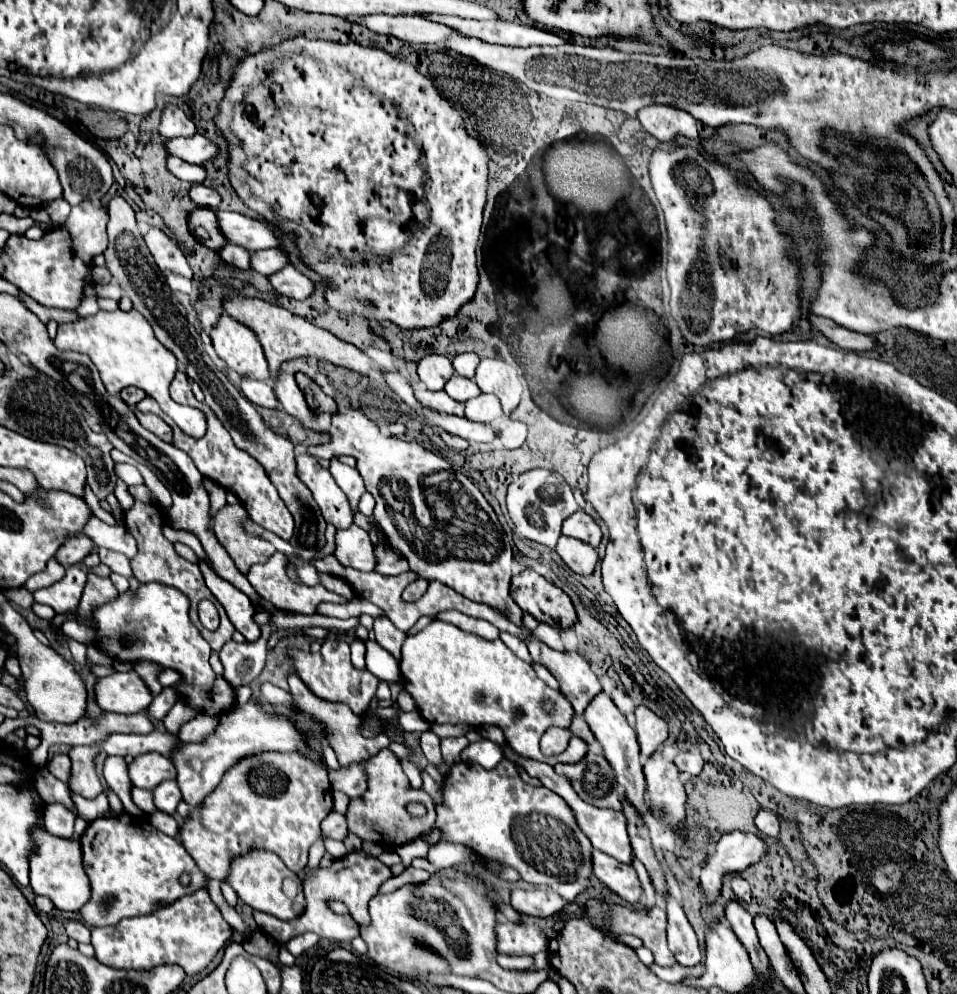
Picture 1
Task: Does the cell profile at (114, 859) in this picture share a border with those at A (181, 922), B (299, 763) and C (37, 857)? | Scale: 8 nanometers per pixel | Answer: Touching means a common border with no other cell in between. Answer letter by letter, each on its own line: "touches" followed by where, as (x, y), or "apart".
A: touches (149, 913)
B: touches (192, 858)
C: touches (87, 878)

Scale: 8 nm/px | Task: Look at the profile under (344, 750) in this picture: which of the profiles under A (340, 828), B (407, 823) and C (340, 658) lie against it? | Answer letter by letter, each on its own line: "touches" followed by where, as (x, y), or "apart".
A: apart
B: touches (376, 754)
C: touches (324, 698)

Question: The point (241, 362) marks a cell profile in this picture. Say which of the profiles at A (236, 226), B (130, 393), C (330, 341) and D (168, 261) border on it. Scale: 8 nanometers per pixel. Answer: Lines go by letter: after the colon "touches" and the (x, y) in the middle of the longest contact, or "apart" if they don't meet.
A: apart
B: apart
C: touches (255, 336)
D: apart

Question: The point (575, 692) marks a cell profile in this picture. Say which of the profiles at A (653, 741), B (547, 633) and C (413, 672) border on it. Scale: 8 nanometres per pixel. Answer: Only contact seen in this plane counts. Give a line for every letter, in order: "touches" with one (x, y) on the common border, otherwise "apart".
A: apart
B: touches (545, 643)
C: touches (568, 701)

